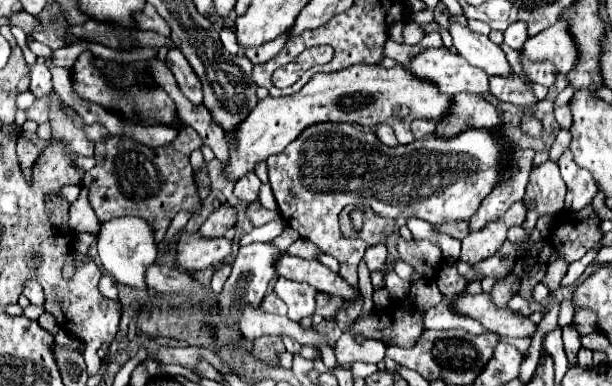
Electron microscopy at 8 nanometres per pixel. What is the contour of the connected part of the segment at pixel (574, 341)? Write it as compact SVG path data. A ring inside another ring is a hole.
M573 326L563 328L563 344L565 344L569 364L577 364L577 352L581 348L581 336Z

